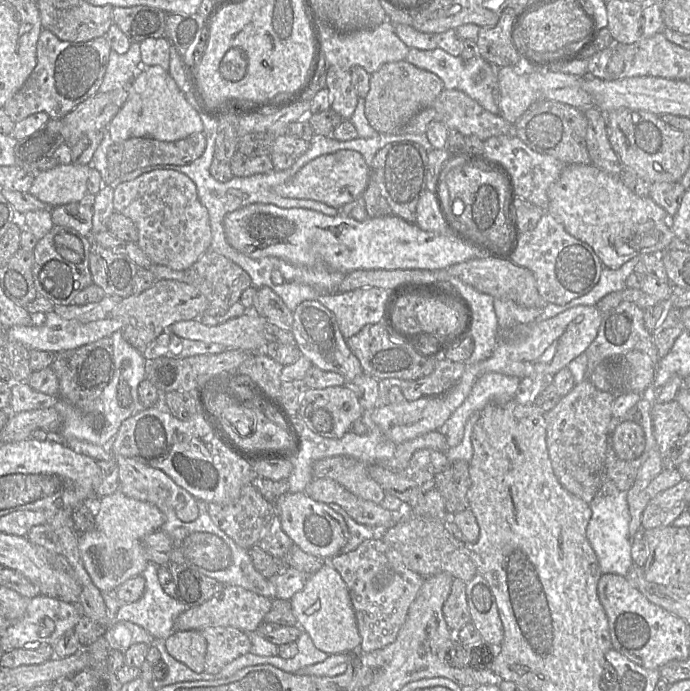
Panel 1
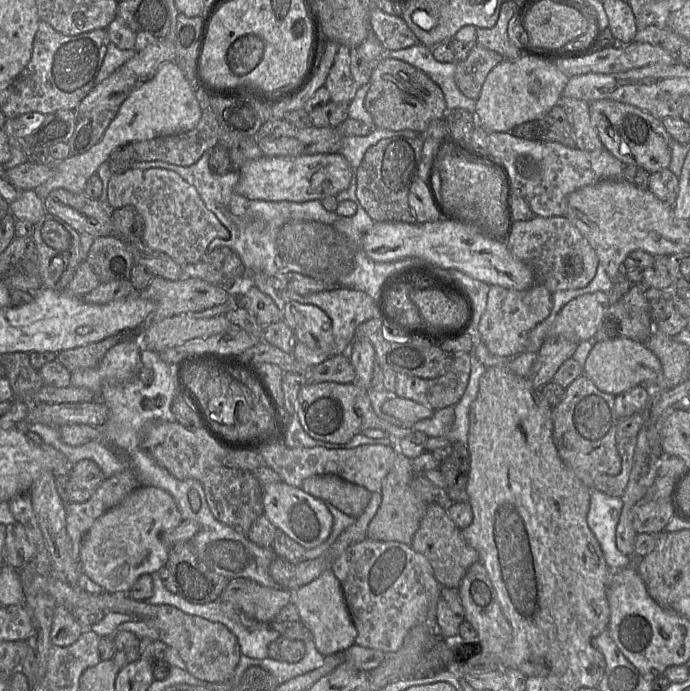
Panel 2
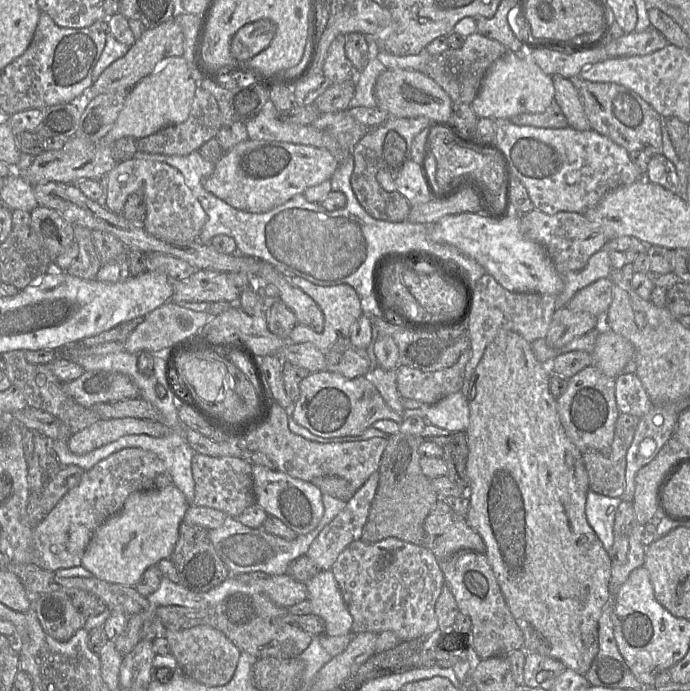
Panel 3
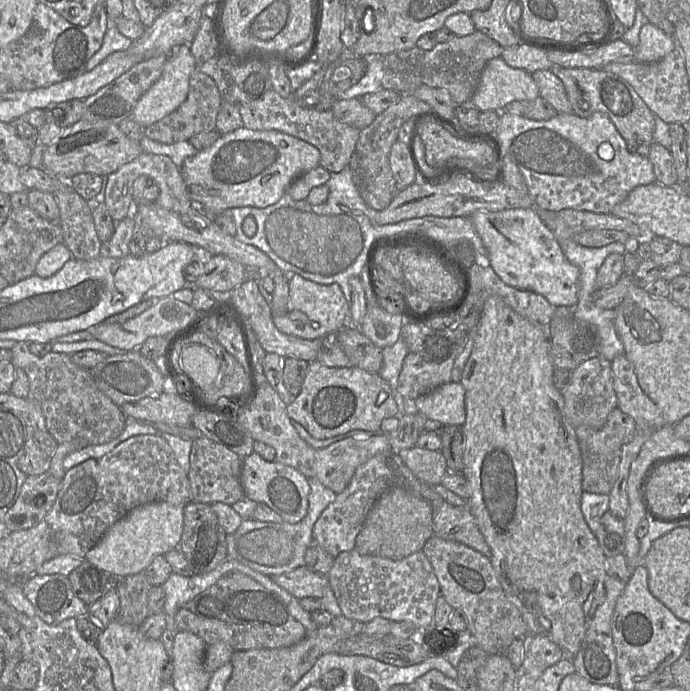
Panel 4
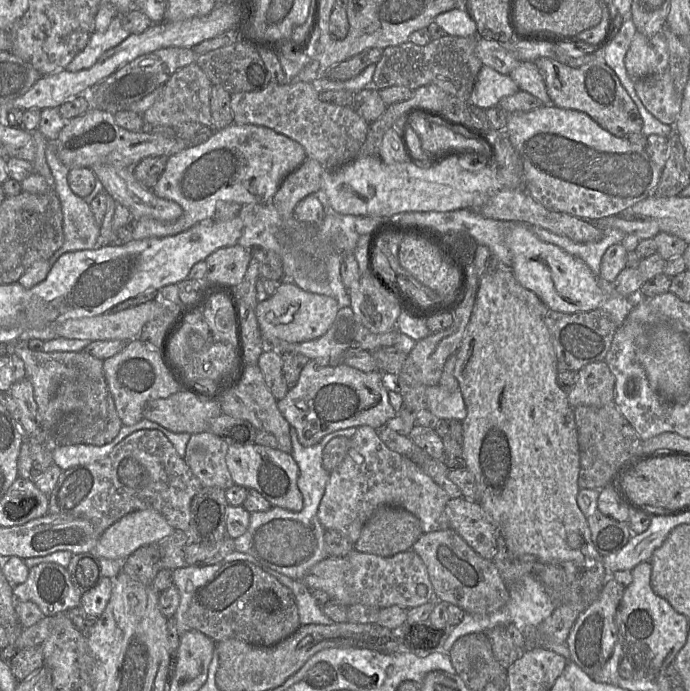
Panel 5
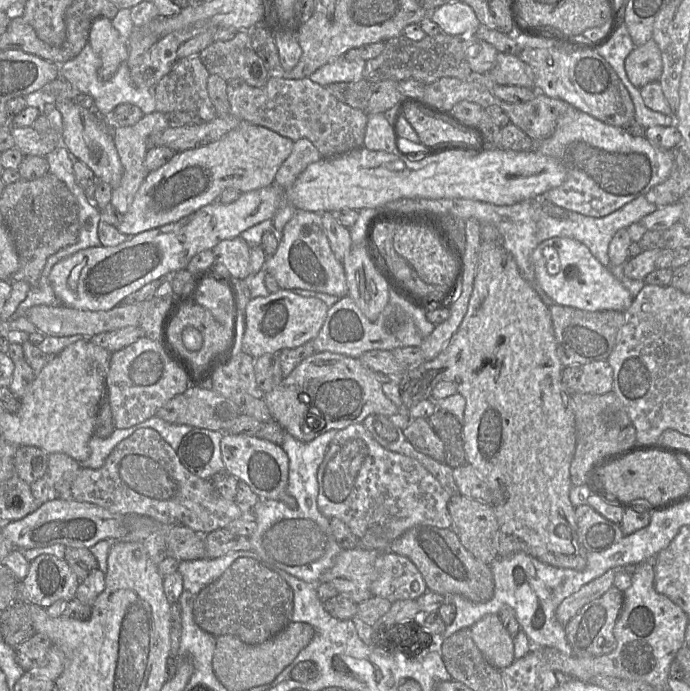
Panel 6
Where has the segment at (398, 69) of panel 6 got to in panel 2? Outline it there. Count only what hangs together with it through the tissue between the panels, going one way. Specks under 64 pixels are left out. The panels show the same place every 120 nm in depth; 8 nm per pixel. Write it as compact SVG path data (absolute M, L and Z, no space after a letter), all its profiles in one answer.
M478 43L473 45L468 57L457 61L455 82L459 90L468 98L477 100L482 85L489 72L504 58Z

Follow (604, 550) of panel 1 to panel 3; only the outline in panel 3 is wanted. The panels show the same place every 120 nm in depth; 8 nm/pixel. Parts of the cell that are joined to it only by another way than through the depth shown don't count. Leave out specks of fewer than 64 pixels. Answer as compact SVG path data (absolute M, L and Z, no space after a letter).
M591 490L587 494L587 521L608 553L614 544L614 520L621 502L621 498L604 496Z

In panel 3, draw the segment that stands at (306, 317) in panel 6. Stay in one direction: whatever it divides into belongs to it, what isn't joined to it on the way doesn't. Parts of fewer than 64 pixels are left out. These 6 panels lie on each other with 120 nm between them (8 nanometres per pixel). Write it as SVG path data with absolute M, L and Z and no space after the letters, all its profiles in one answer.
M292 276L291 284L311 297L324 315L324 329L317 333L308 326L297 324L291 331L289 342L293 344L311 343L324 354L340 339L350 336L352 325L364 314L367 304L350 285L318 286L303 278Z

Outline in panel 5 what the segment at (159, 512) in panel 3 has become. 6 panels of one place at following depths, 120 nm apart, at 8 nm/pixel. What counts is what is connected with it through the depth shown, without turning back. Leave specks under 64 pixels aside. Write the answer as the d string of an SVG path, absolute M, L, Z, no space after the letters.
M153 509L133 511L110 525L90 553L97 558L125 560L138 548L158 544L174 531Z

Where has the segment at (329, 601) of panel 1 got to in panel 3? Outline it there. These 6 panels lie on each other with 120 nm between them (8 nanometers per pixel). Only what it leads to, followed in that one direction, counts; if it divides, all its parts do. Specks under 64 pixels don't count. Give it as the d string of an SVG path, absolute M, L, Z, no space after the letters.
M319 571L305 584L312 614L320 616L325 622L324 633L329 636L350 634L353 618L345 605L332 571Z

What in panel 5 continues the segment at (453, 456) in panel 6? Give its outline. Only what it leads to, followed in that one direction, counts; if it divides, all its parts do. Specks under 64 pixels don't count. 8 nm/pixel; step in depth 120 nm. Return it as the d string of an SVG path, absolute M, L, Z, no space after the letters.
M448 419L439 420L434 431L443 443L442 463L449 470L466 468L462 422Z

